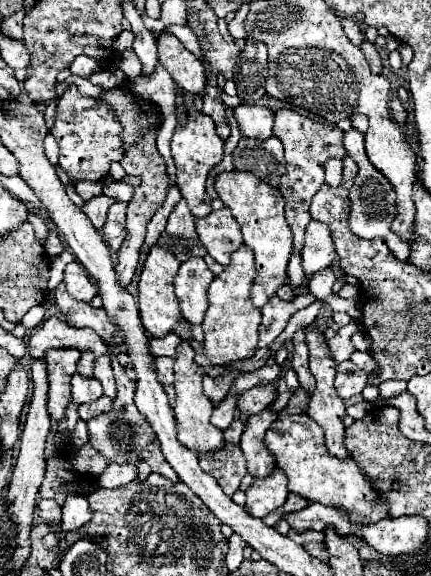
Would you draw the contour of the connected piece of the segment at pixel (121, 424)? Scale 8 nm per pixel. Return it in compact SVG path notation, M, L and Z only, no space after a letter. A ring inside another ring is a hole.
M111 359L111 361L113 361L113 371L115 371L115 379L117 379L117 399L113 401L113 409L109 413L103 413L87 423L89 425L89 443L99 453L103 453L109 463L135 463L139 469L139 481L143 481L143 479L147 479L151 469L139 461L139 451L145 445L149 445L151 441L155 441L157 437L155 437L151 425L147 425L147 419L137 411L137 405L133 401L135 383L127 377L123 365L119 365L117 359Z

